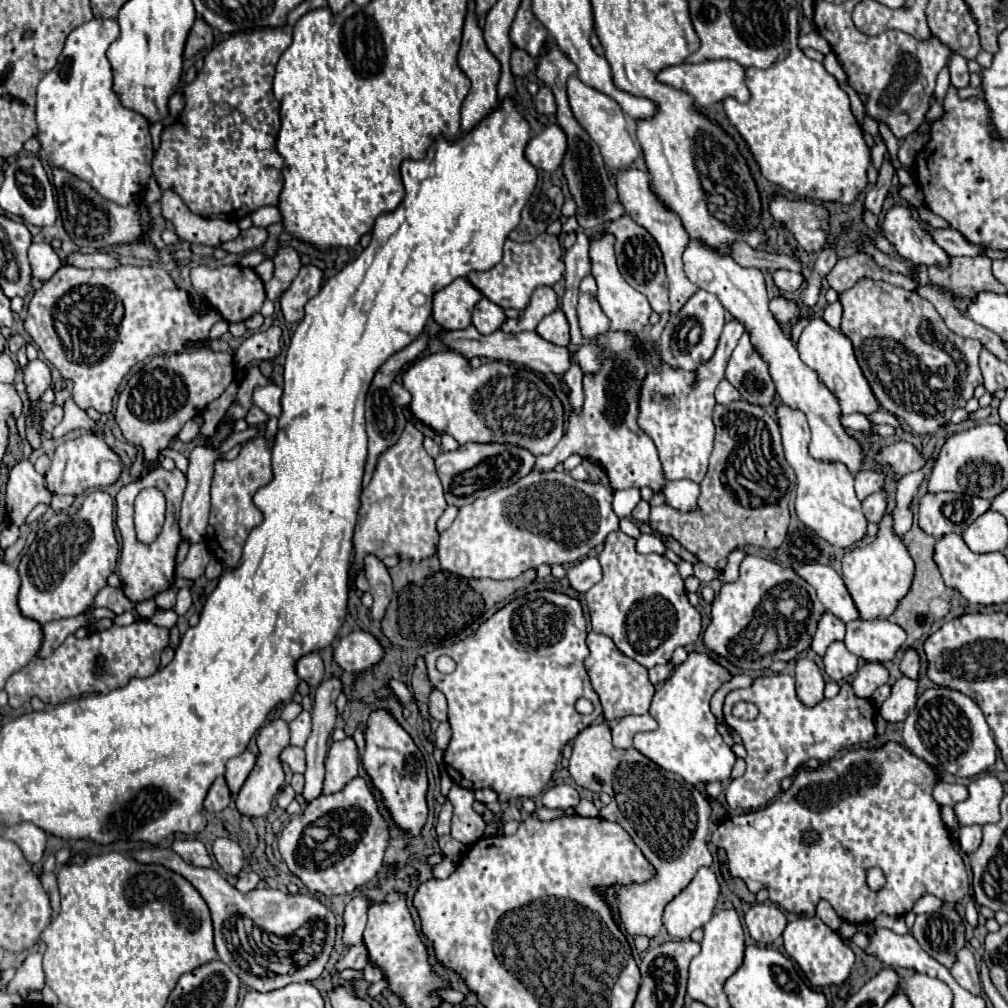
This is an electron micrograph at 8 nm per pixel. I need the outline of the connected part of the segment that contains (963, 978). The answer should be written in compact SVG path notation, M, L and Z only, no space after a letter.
M968 947L958 951L958 959L954 961L954 967L950 967L950 973L964 989L968 989L974 995L980 995L980 991L982 991L980 977L978 977L974 955Z

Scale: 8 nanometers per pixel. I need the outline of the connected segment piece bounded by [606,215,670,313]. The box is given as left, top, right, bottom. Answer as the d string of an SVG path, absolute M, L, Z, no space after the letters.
M622 215L620 219L616 219L614 223L608 225L610 233L616 235L616 259L618 259L618 267L622 277L628 281L630 287L634 287L636 291L640 291L642 295L646 295L650 307L656 313L664 313L670 309L670 301L668 301L668 287L666 287L666 271L664 271L664 261L662 261L662 253L656 245L656 241L652 239L652 235L636 225L628 215Z

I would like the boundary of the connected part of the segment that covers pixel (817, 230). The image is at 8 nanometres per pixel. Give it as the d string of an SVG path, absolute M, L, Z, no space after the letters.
M772 197L770 213L786 225L806 251L820 251L826 241L826 211L810 201L786 201Z

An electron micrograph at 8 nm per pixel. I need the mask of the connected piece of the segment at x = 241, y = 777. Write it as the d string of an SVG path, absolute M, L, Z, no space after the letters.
M244 751L242 755L238 755L238 757L234 757L234 759L230 759L226 763L224 779L226 779L232 795L238 795L238 791L244 785L248 773L252 771L254 763L256 763L256 755L252 751Z

